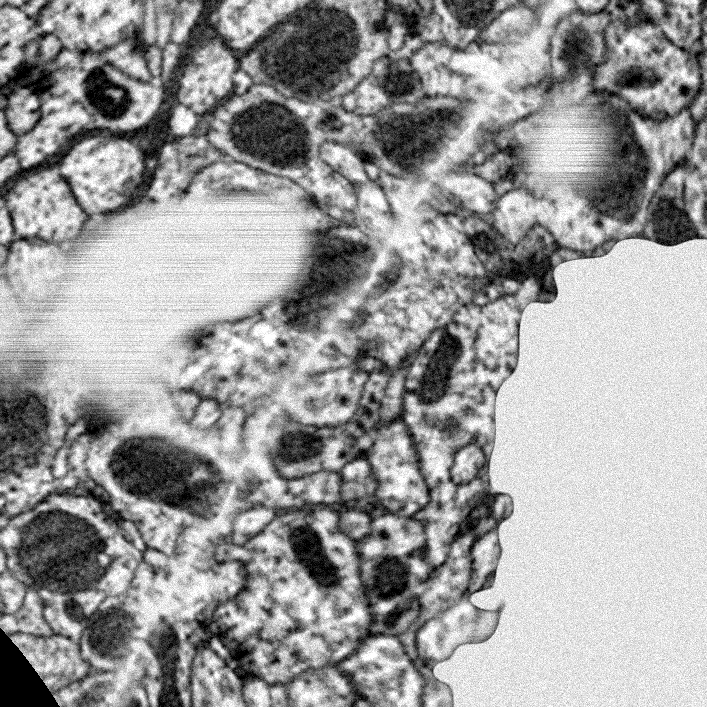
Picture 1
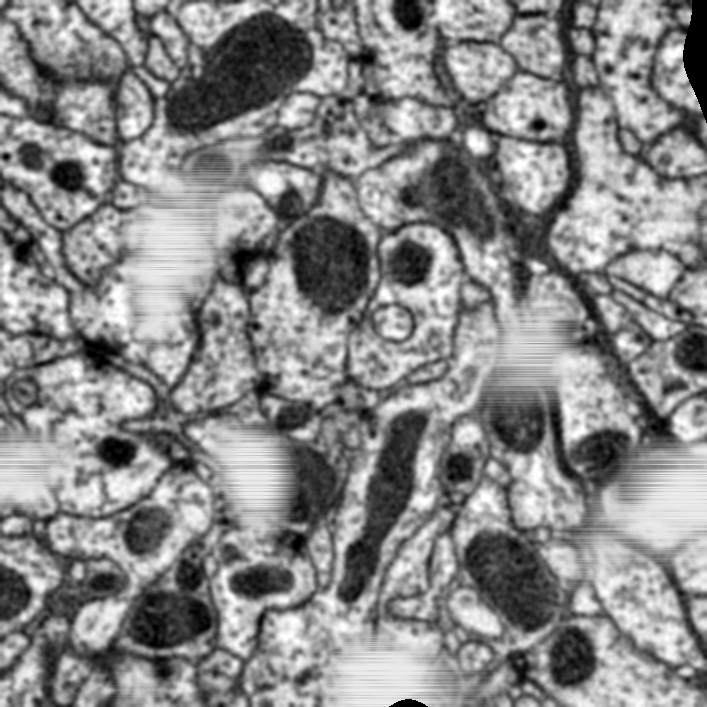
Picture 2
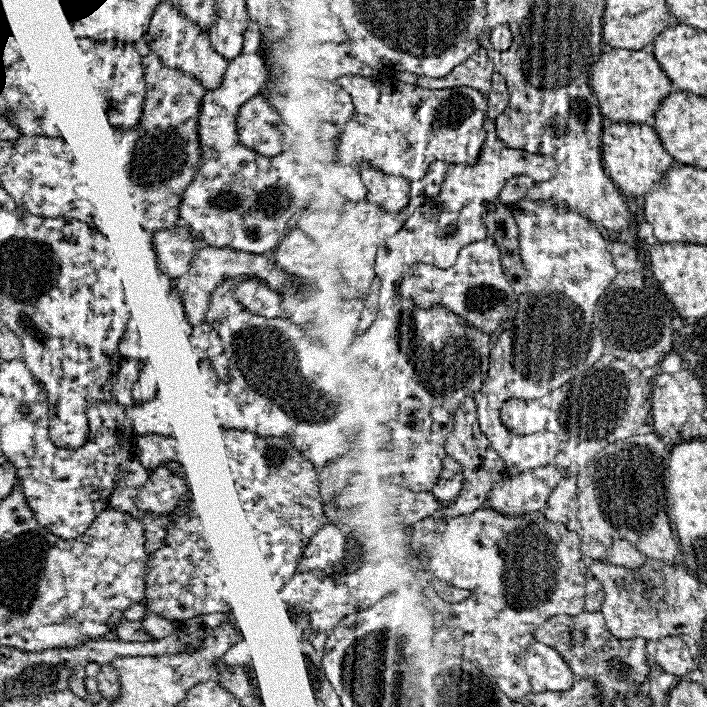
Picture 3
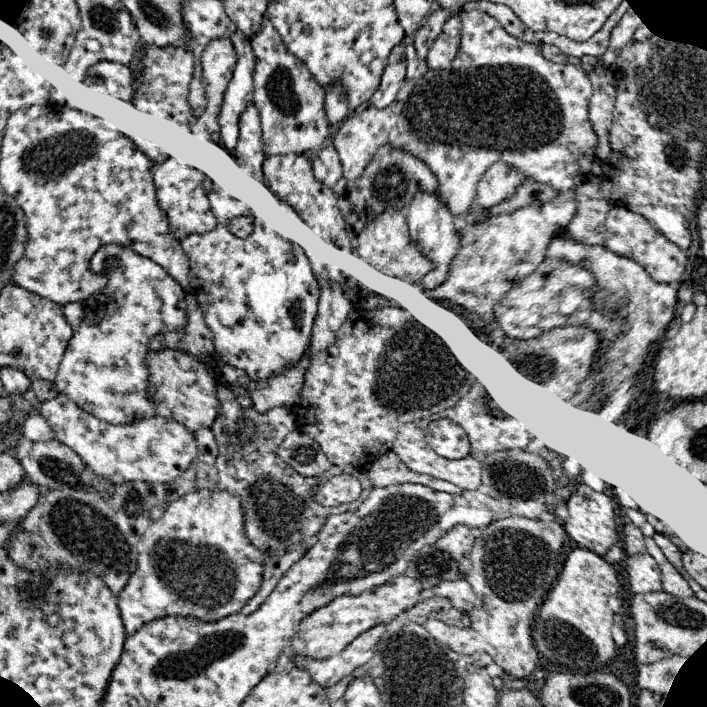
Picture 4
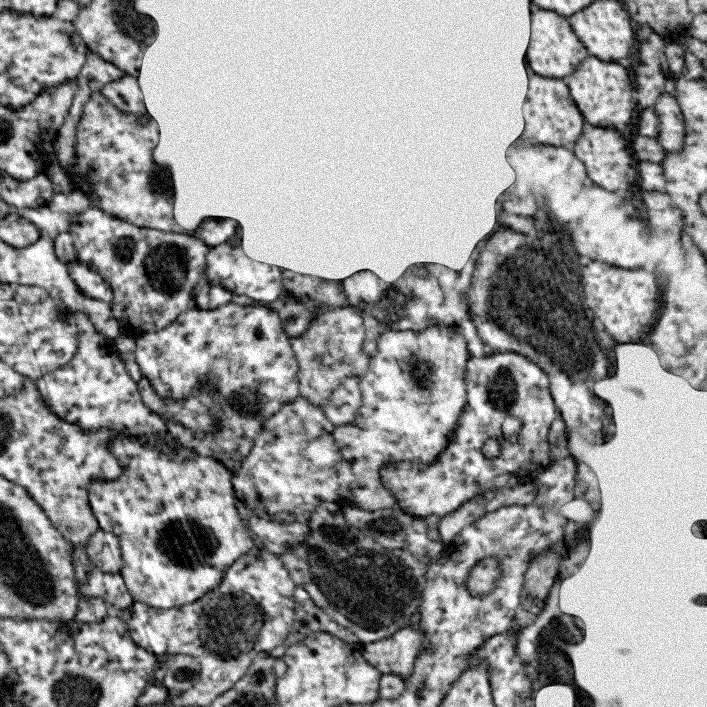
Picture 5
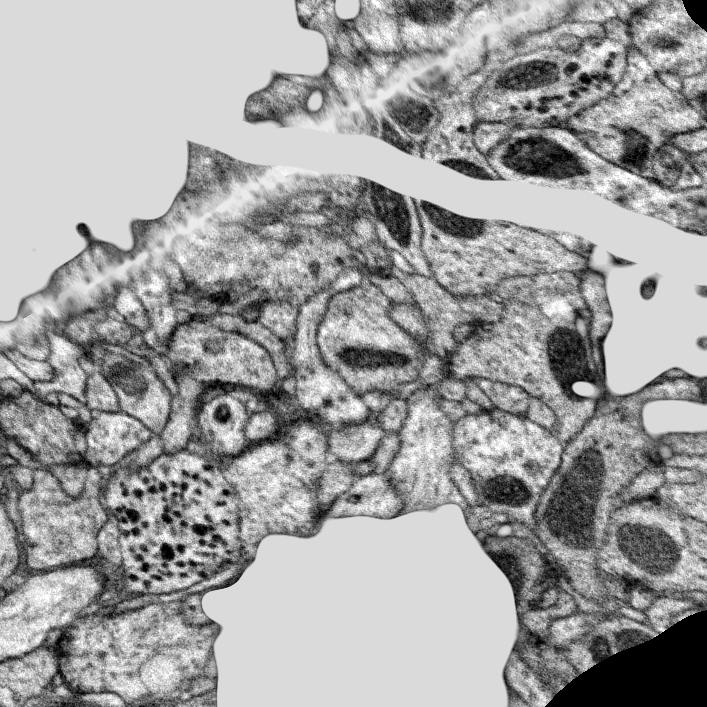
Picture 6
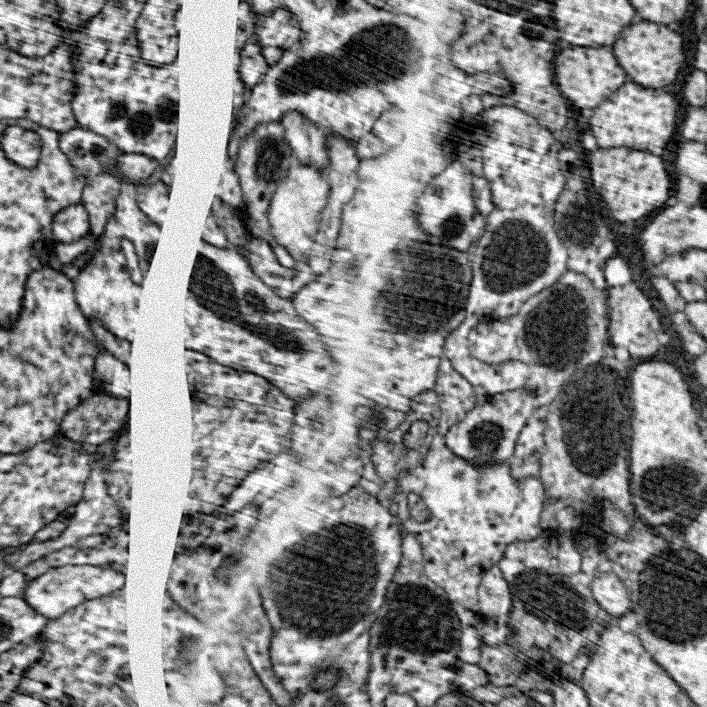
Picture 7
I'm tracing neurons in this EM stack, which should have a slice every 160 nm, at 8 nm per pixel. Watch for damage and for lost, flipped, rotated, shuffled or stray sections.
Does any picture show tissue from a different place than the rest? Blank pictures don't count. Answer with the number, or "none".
6

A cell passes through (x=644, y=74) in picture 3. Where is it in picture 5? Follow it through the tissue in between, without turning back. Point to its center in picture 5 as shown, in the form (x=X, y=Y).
(x=545, y=110)

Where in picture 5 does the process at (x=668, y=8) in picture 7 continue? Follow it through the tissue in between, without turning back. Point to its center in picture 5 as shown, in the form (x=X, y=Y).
(x=602, y=91)

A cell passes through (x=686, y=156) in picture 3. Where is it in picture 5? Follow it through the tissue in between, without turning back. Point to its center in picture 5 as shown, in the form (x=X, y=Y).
(x=606, y=155)

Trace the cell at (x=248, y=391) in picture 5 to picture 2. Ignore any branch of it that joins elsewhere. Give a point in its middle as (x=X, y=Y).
(x=101, y=240)

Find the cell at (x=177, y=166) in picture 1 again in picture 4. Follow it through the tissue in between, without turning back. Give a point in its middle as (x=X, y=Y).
(x=649, y=314)

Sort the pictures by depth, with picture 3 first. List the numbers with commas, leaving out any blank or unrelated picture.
3, 7, 1, 4, 2, 5

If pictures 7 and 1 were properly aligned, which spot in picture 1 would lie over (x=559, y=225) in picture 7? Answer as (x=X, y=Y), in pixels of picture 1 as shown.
(x=178, y=189)

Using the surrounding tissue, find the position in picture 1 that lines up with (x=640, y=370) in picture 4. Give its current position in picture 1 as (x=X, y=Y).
(x=166, y=177)

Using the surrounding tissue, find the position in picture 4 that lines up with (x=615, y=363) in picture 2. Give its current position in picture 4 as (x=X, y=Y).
(x=612, y=589)

